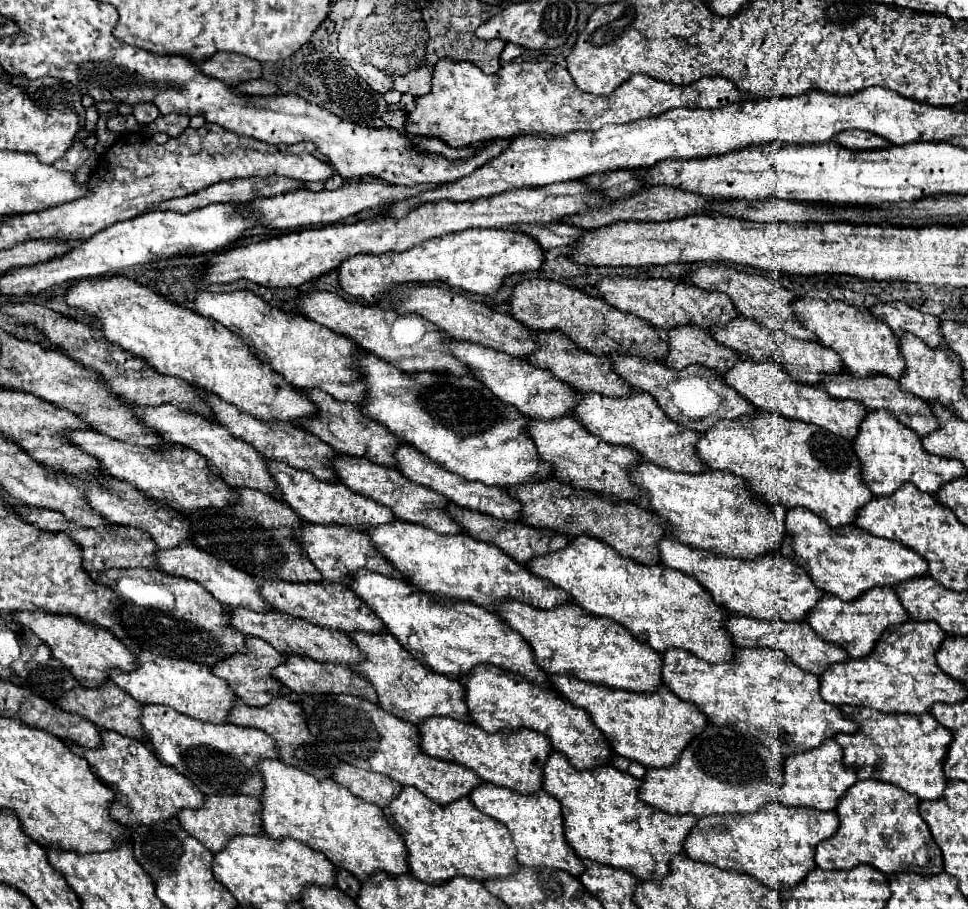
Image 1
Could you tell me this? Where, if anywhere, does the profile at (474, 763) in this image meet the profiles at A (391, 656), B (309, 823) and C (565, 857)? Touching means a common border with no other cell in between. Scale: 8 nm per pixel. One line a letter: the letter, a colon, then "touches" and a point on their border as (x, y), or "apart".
A: touches (444, 716)
B: apart
C: touches (510, 788)

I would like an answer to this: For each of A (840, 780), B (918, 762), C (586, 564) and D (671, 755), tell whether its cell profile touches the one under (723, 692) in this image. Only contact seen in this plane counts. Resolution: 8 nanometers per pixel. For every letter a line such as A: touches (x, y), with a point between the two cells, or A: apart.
A: touches (809, 749)
B: touches (846, 718)
C: touches (699, 656)
D: touches (688, 701)

